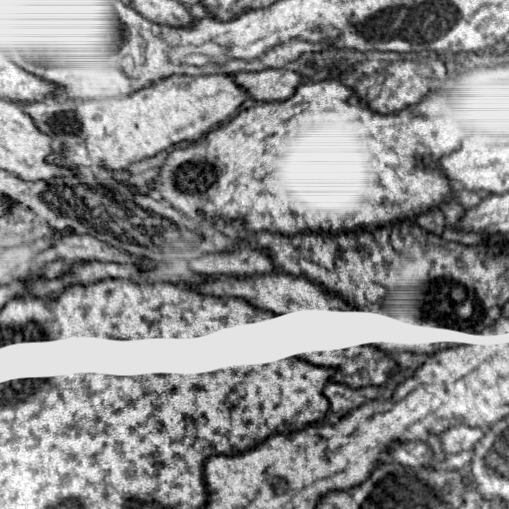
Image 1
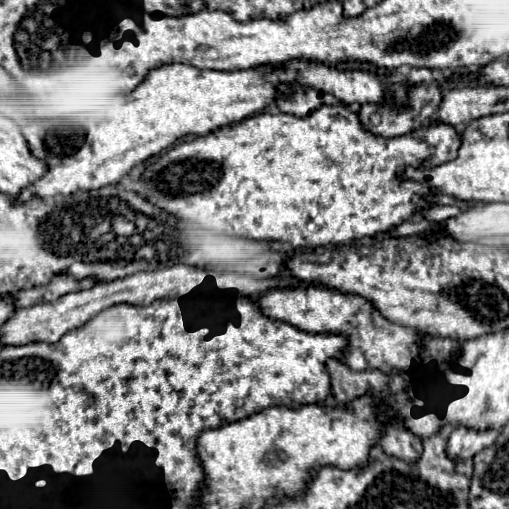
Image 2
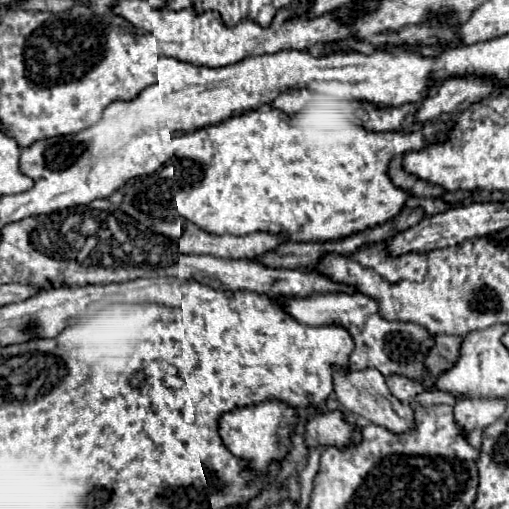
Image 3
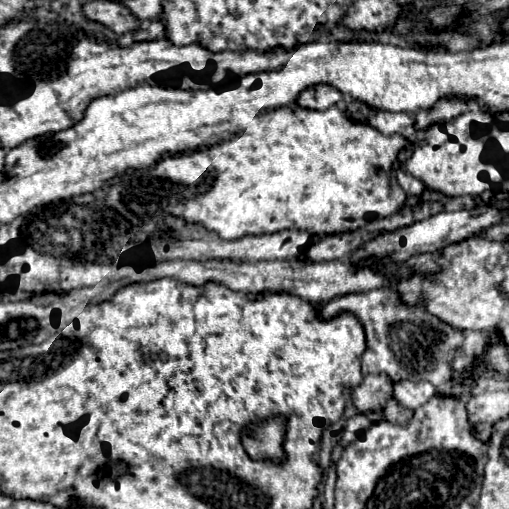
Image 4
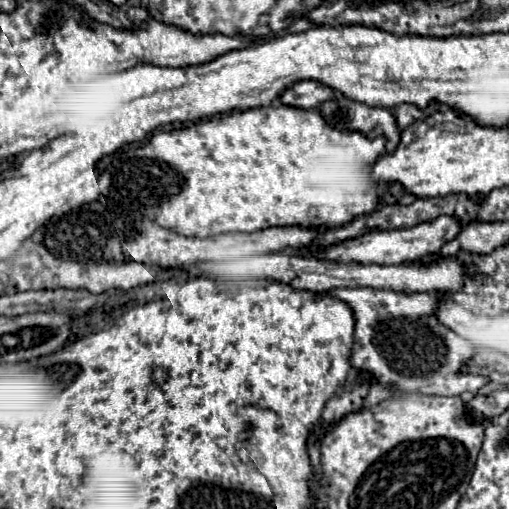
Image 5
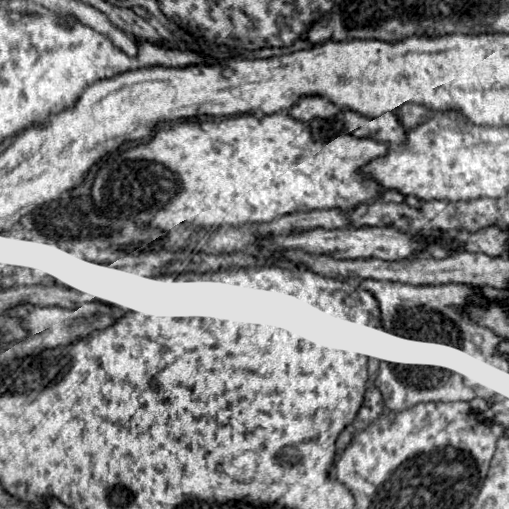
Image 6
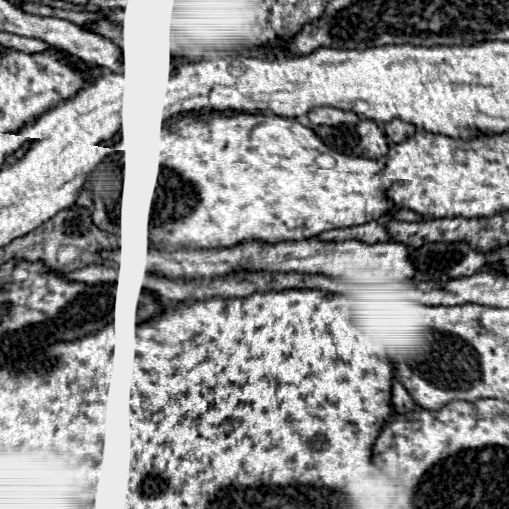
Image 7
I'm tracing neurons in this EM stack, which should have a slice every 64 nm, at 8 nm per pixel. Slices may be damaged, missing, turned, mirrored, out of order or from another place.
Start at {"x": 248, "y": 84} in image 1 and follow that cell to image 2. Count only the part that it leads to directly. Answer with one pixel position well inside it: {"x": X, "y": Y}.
{"x": 306, "y": 101}

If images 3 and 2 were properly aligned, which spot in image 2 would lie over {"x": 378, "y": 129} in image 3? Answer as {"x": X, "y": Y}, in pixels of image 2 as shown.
{"x": 382, "y": 138}

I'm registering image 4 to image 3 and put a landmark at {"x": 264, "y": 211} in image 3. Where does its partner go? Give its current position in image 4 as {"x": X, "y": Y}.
{"x": 285, "y": 211}

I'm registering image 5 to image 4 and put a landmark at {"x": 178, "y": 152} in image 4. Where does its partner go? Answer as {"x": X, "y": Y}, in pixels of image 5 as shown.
{"x": 170, "y": 131}

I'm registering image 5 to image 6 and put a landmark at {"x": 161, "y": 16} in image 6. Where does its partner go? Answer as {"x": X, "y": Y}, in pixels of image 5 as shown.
{"x": 150, "y": 13}

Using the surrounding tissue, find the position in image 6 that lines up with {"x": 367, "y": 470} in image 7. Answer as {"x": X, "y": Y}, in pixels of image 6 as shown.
{"x": 334, "y": 483}

